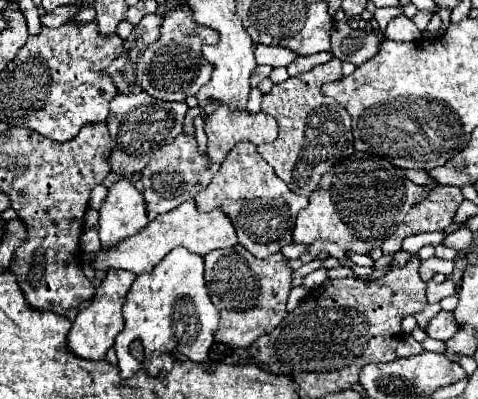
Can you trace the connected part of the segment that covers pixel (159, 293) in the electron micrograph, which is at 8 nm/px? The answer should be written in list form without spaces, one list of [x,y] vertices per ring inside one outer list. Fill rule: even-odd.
[[[184,247],[172,249],[148,275],[136,277],[126,295],[122,311],[124,329],[118,333],[114,349],[124,377],[132,377],[132,373],[140,369],[150,375],[158,375],[162,369],[170,369],[174,359],[178,359],[178,349],[192,349],[192,345],[196,345],[192,341],[202,341],[202,355],[196,357],[196,361],[208,361],[208,351],[214,343],[220,313],[210,301],[204,281],[204,259],[200,255],[194,255]],[[134,339],[140,339],[144,345],[144,361],[136,361],[130,355],[128,345]]]

